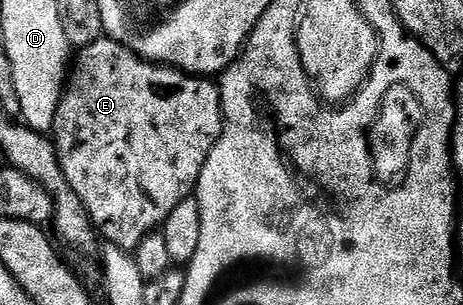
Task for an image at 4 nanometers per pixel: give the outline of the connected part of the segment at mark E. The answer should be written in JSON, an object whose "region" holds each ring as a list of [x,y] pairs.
{"region":[[[111,38],[96,40],[90,46],[79,49],[77,56],[67,73],[67,81],[58,102],[57,116],[53,120],[50,133],[54,141],[56,157],[62,166],[62,174],[68,179],[68,185],[78,194],[82,206],[88,212],[92,227],[107,243],[135,253],[142,238],[157,231],[164,225],[166,218],[170,218],[174,206],[178,206],[178,202],[182,202],[187,196],[195,193],[196,184],[200,181],[202,174],[202,166],[206,166],[206,158],[210,158],[210,150],[214,150],[224,129],[224,107],[220,101],[220,85],[212,78],[193,76],[187,72],[181,72],[179,68],[169,68],[166,64],[154,64],[150,60],[144,60]]]}

